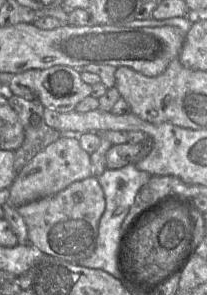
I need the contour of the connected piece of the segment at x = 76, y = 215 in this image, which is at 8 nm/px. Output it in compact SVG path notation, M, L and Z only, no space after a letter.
M95 176L75 181L60 192L26 203L17 208L27 228L30 244L43 253L79 264L96 248L98 225L105 211L105 196Z

